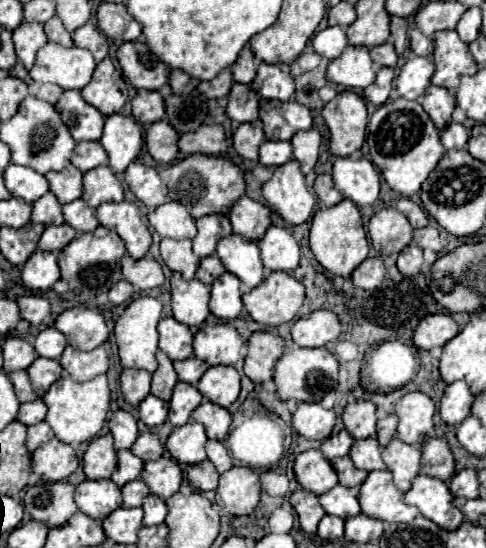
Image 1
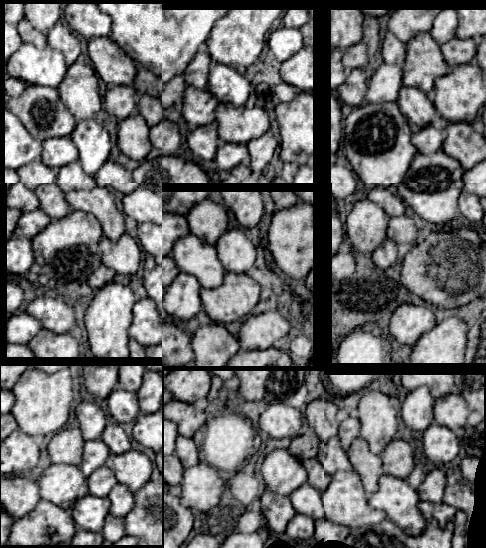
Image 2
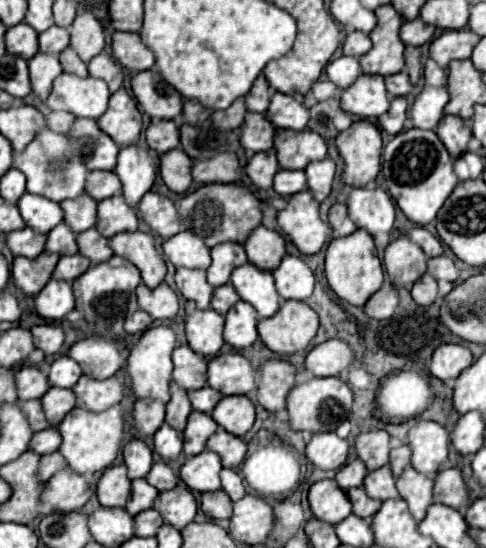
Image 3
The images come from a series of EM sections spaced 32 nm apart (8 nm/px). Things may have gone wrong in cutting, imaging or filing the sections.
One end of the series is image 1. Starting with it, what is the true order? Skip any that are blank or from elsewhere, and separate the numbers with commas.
1, 3, 2

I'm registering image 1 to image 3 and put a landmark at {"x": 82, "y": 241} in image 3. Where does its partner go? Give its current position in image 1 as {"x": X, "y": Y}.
{"x": 67, "y": 212}

